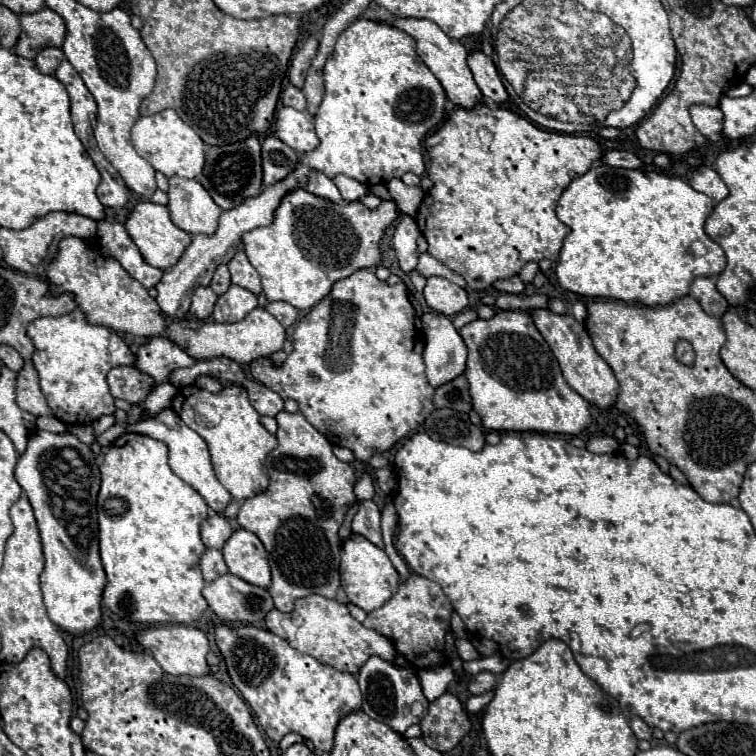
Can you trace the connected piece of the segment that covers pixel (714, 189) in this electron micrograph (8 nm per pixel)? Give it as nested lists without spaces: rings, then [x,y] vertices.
[[[699,167],[693,171],[693,179],[691,179],[691,187],[695,191],[701,191],[705,195],[709,195],[713,201],[723,201],[729,193],[727,185],[723,183],[723,179],[719,177],[719,173],[711,167]]]

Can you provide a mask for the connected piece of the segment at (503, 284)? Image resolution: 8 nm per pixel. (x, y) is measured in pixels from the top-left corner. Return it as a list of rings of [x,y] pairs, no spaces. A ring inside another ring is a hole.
[[[513,275],[513,277],[509,277],[509,279],[497,279],[497,281],[493,283],[493,287],[495,287],[497,291],[501,291],[501,293],[523,293],[523,289],[525,289],[523,281],[521,281],[517,275]]]

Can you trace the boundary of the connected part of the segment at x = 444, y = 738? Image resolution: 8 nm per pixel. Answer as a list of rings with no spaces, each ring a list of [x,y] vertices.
[[[443,693],[429,705],[429,713],[419,723],[423,741],[441,751],[451,751],[471,729],[469,713],[453,693]]]

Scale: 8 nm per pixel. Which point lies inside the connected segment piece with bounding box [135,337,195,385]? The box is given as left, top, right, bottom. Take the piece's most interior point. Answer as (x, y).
(159, 357)

